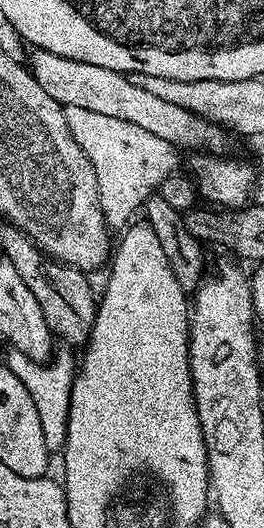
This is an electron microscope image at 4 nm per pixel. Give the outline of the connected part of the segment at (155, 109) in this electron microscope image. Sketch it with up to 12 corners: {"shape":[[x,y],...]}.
{"shape":[[31,48],[36,83],[63,107],[214,151],[219,126],[125,73]]}

